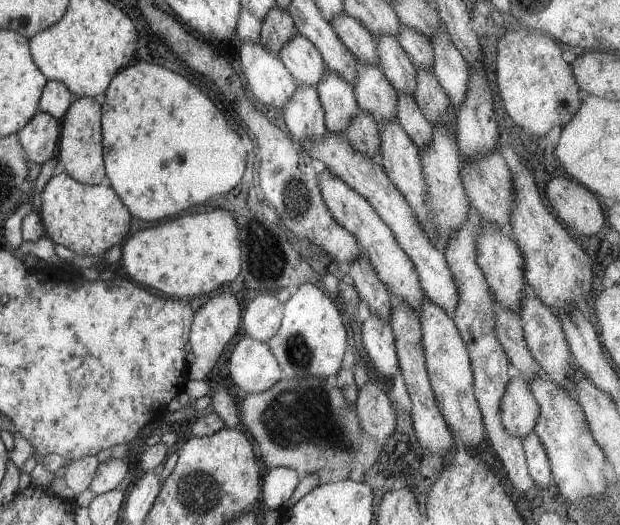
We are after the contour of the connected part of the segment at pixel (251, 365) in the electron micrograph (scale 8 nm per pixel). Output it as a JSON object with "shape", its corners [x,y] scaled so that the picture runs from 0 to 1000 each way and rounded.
{"shape":[[[392,642],[376,663],[369,705],[382,743],[400,750],[421,750],[456,720],[445,678],[426,651]]]}

